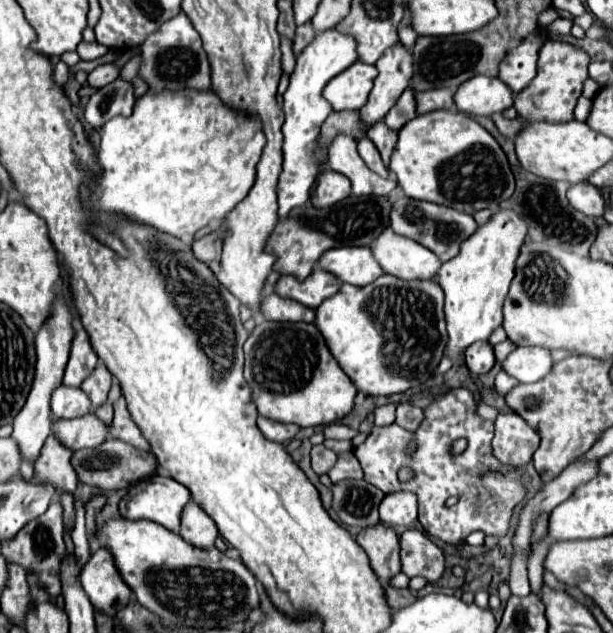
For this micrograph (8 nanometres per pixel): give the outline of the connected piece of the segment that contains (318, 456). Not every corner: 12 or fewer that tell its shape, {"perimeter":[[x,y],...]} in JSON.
{"perimeter":[[326,446],[312,448],[312,470],[326,474],[338,456]]}

